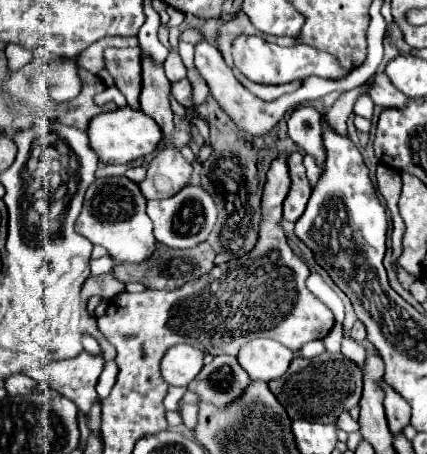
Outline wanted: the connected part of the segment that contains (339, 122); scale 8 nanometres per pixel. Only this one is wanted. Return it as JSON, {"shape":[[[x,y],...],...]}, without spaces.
{"shape":[[[354,88],[354,90],[348,90],[344,96],[338,98],[338,102],[324,114],[324,122],[328,126],[332,126],[332,130],[336,130],[336,134],[340,136],[348,136],[346,132],[346,120],[350,116],[350,110],[356,102],[356,98],[360,96],[362,88]]]}

